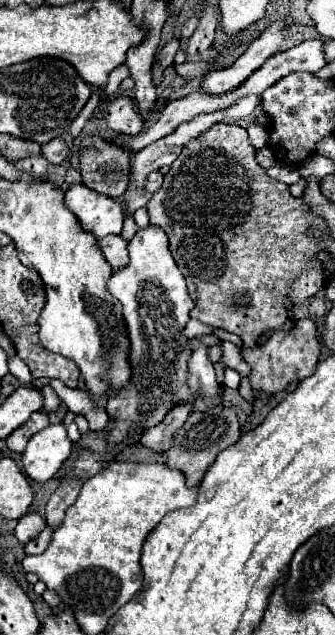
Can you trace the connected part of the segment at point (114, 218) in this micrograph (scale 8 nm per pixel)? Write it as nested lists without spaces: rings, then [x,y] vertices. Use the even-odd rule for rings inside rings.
[[[74,184],[64,192],[64,204],[72,208],[82,230],[94,238],[120,234],[124,214],[116,200],[96,194],[84,184]]]

